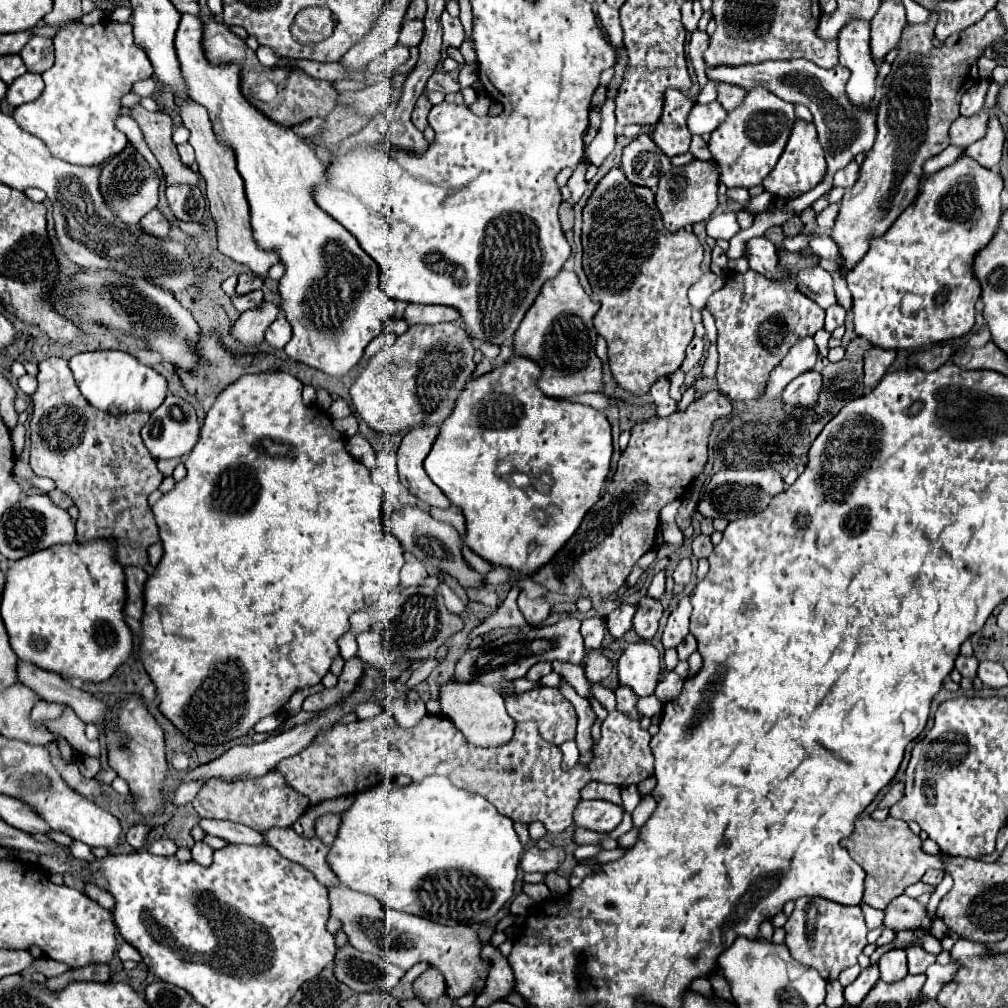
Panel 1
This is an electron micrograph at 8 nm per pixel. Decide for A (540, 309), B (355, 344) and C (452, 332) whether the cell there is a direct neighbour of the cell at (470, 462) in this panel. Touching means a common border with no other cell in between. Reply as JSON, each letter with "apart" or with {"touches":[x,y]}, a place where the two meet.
{"A":{"touches":[540,376]},"B":"apart","C":{"touches":[455,402]}}

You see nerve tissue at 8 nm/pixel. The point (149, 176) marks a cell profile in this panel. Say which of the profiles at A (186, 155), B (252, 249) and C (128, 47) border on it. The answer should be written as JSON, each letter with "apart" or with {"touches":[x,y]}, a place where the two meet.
{"A":"apart","B":"apart","C":{"touches":[112,157]}}

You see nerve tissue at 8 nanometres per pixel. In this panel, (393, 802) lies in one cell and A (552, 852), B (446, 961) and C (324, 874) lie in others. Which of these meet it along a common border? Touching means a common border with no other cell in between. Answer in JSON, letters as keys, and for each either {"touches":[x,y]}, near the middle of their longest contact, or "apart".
{"A":{"touches":[520,859]},"B":{"touches":[388,909]},"C":{"touches":[329,866]}}

